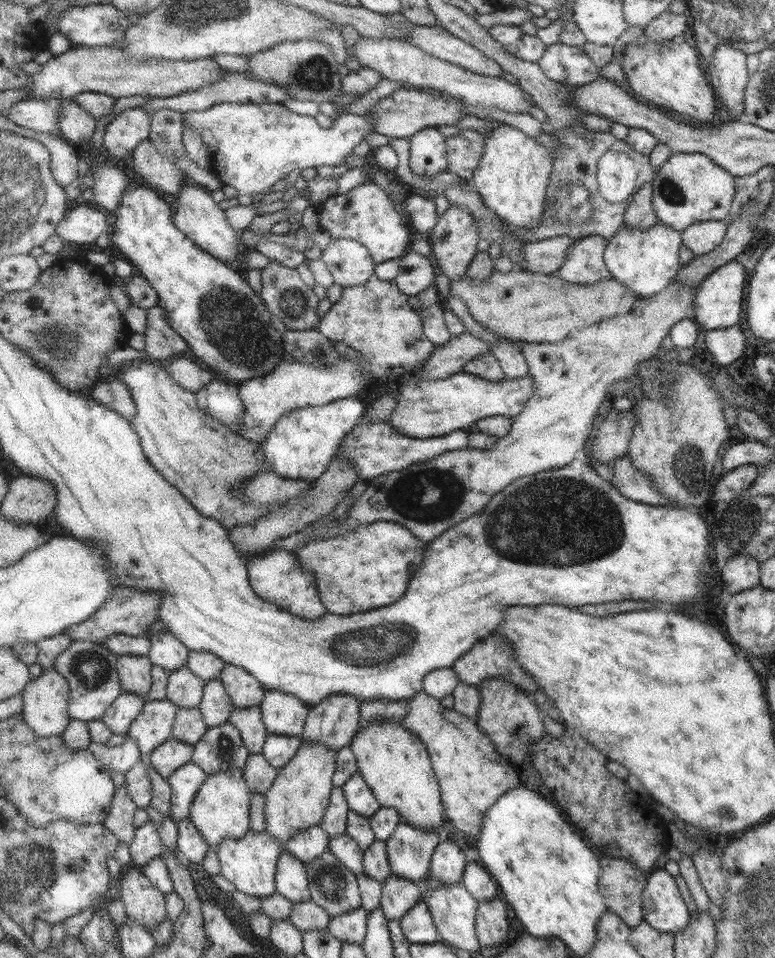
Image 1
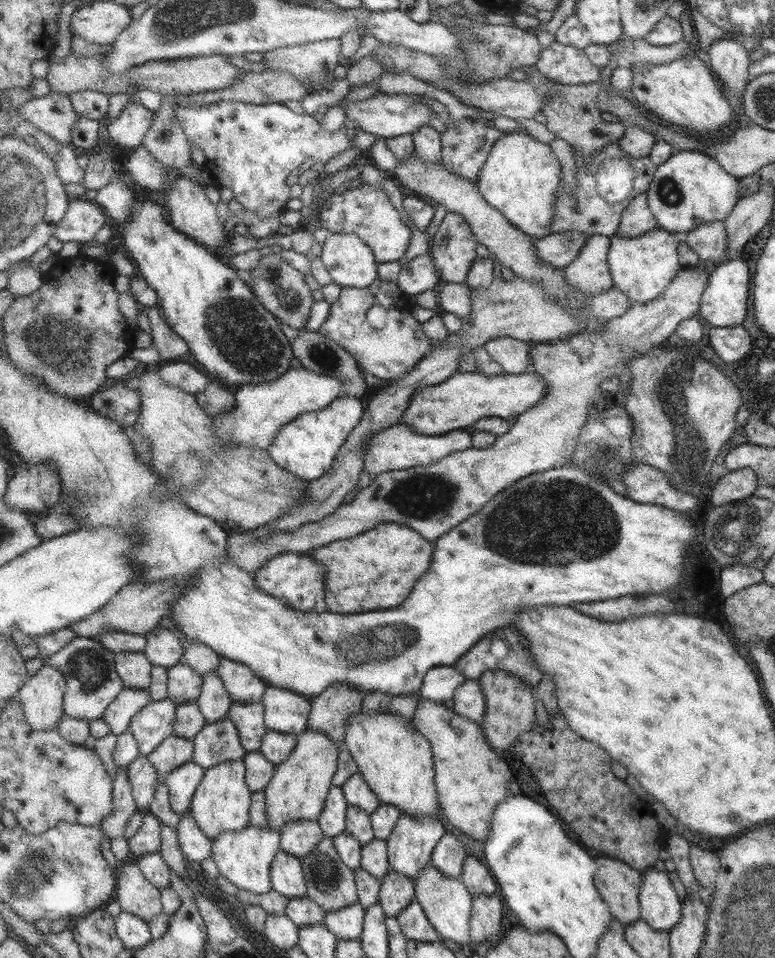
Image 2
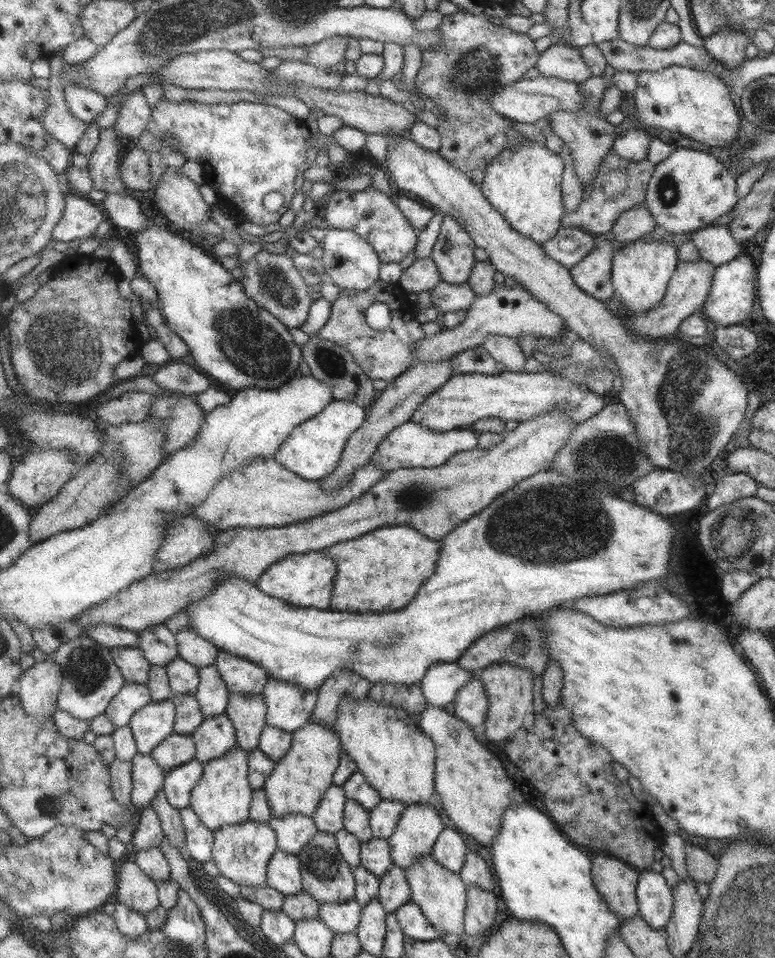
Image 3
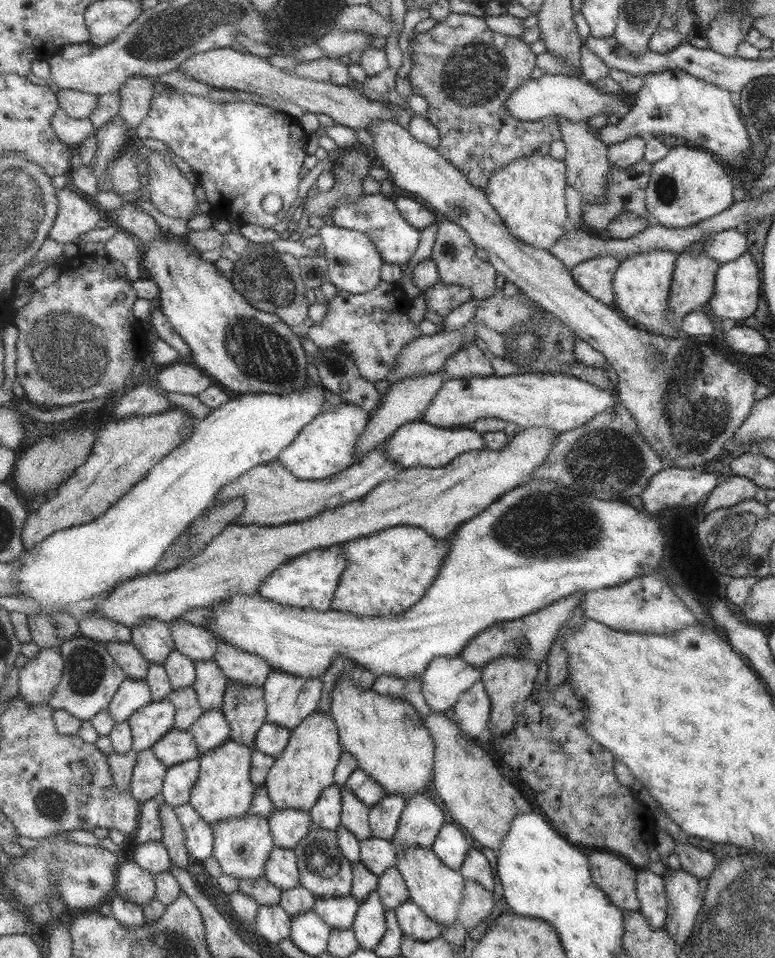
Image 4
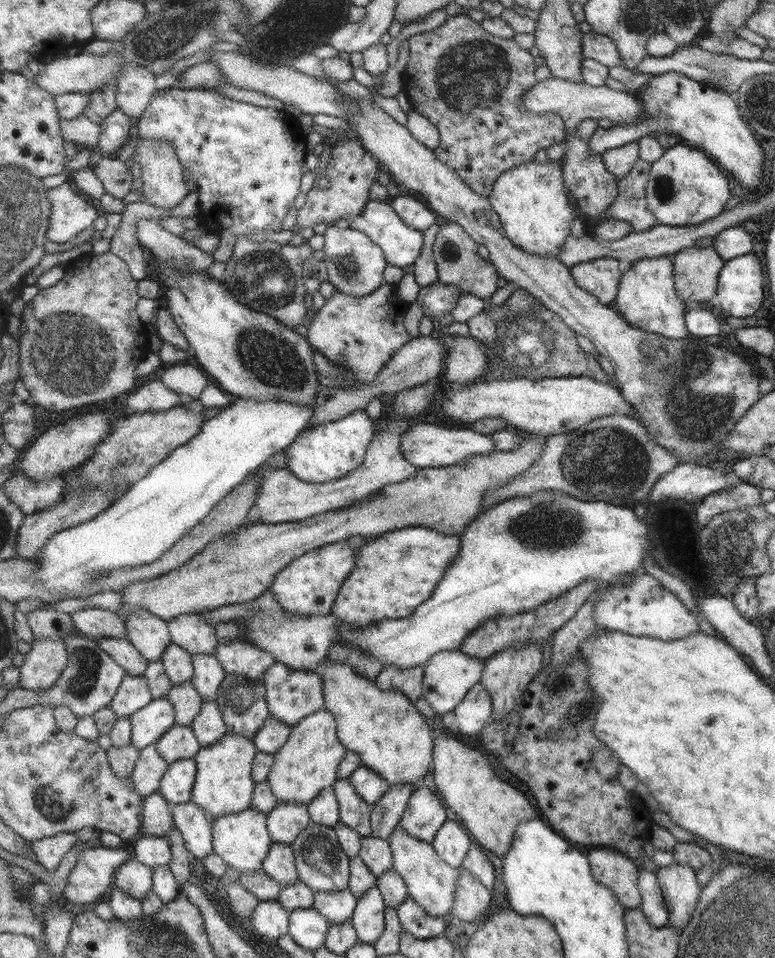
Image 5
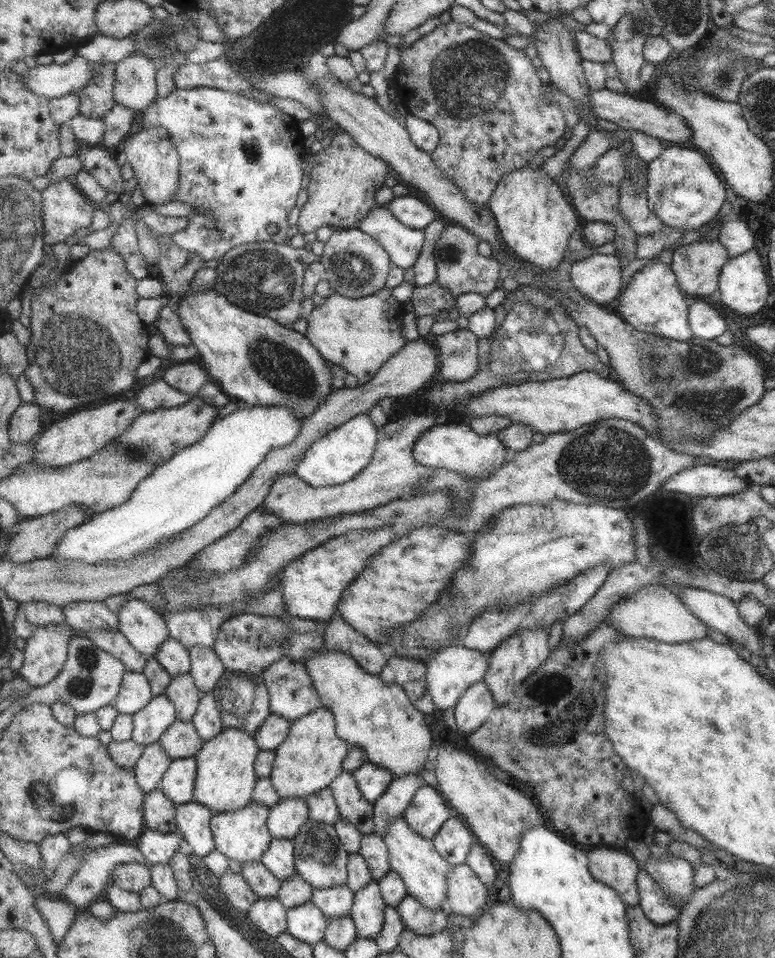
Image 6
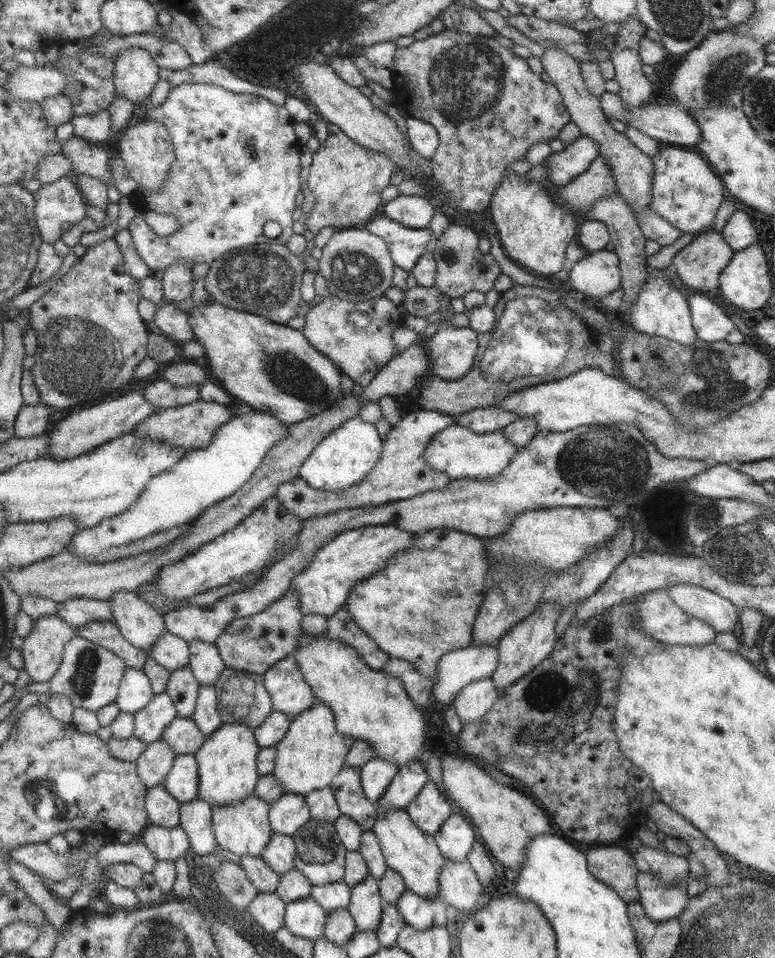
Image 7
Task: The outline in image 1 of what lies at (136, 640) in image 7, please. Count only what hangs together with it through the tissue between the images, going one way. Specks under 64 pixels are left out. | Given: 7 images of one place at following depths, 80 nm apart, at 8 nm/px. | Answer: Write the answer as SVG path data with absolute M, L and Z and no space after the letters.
M166 630L149 637L152 645L148 657L154 666L173 672L188 664L190 650L173 633Z

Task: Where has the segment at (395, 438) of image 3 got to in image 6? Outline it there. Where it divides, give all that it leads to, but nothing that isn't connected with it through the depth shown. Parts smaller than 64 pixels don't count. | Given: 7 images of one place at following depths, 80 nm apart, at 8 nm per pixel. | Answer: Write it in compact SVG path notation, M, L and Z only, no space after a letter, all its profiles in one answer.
M444 424L429 429L415 445L415 458L419 464L434 469L447 468L463 476L478 476L490 468L498 468L502 464L509 450L494 434L479 435L465 424Z

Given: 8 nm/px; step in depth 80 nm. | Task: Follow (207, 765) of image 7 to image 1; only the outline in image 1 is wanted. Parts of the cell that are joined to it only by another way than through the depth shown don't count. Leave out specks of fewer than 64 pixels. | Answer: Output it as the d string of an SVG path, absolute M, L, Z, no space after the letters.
M231 768L231 770L215 772L207 777L203 787L199 790L190 812L190 819L211 846L219 846L223 839L243 838L251 829L252 796L244 770Z

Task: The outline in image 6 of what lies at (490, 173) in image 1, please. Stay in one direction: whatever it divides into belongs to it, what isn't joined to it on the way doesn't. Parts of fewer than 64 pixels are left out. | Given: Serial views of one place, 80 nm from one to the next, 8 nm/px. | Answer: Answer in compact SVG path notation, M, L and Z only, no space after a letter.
M521 168L503 175L487 205L494 213L506 248L523 261L546 270L559 266L567 250L567 239L579 227L576 212L553 183L552 177L538 169Z

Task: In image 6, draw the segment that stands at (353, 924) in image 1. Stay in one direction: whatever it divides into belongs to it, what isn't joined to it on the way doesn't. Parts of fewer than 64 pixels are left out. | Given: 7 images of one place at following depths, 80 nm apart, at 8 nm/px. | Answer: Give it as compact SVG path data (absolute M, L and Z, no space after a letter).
M347 884L333 888L314 889L312 901L328 918L347 916L354 905L355 891Z

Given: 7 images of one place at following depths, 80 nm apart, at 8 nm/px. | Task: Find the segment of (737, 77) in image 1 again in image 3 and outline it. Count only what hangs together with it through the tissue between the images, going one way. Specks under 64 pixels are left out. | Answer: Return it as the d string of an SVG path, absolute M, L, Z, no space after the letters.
M723 27L715 29L711 36L703 39L702 46L711 58L728 69L734 69L745 60L746 44L749 42L747 33L735 27Z

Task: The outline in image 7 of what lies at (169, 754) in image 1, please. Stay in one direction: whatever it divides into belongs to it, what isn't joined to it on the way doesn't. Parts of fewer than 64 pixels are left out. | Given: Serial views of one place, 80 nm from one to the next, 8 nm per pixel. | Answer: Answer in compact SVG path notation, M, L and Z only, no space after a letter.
M185 717L175 719L162 737L177 755L196 754L206 744L207 738L193 718Z

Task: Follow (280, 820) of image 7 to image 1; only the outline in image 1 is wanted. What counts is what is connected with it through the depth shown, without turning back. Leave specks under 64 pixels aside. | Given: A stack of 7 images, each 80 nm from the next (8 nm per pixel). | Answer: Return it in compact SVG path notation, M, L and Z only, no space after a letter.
M321 825L310 826L291 835L286 842L285 850L292 852L308 865L311 864L311 860L317 860L329 850L331 839Z

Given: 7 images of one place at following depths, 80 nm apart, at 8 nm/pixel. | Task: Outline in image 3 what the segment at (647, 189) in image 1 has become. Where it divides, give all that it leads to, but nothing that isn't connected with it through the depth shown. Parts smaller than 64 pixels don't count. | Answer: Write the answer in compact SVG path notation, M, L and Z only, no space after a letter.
M640 202L617 217L609 230L609 237L624 244L629 244L655 228L654 217L647 210L645 203Z

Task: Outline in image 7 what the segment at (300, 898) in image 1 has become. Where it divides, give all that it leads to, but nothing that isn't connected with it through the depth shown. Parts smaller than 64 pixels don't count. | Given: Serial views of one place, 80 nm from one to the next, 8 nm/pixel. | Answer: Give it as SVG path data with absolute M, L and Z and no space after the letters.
M274 831L271 842L262 852L261 859L281 876L296 868L297 856L294 837Z

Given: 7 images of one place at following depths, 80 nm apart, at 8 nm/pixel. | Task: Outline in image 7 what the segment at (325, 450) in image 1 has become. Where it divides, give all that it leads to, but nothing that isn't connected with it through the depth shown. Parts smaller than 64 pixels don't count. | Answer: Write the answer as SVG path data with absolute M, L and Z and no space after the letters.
M360 415L346 420L327 435L302 466L300 477L317 490L345 490L363 482L382 460L384 440L376 424L369 424Z

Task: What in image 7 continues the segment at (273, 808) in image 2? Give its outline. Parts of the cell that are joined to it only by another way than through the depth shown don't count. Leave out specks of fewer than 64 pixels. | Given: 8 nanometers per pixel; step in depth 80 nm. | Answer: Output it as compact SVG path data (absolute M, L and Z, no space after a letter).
M317 703L293 717L290 732L276 746L278 756L274 775L283 783L284 794L297 794L306 797L311 792L332 787L333 779L347 767L347 756L350 755L355 742L355 737L339 734L334 710L325 703Z

